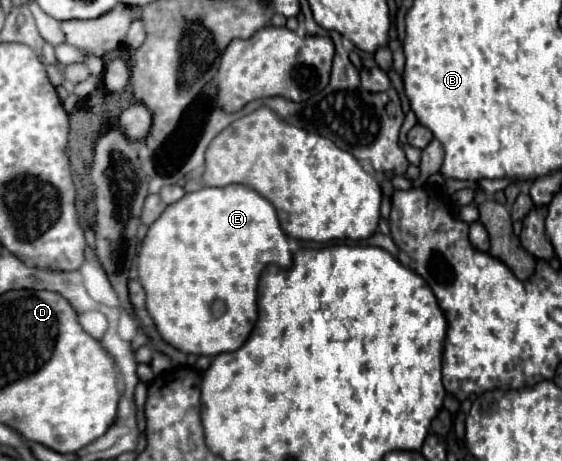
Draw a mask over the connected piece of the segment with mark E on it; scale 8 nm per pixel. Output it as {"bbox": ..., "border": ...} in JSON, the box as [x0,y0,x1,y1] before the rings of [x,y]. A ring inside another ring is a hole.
{"bbox":[137,184,292,356],"border":[[[229,184],[223,188],[189,192],[181,200],[169,204],[143,238],[137,256],[137,272],[139,284],[147,292],[147,312],[161,338],[185,354],[217,356],[237,350],[251,334],[257,318],[257,282],[263,268],[267,264],[277,264],[287,269],[292,262],[289,238],[281,230],[271,202],[245,184]],[[215,300],[225,302],[225,312],[219,318],[211,314]]]}

